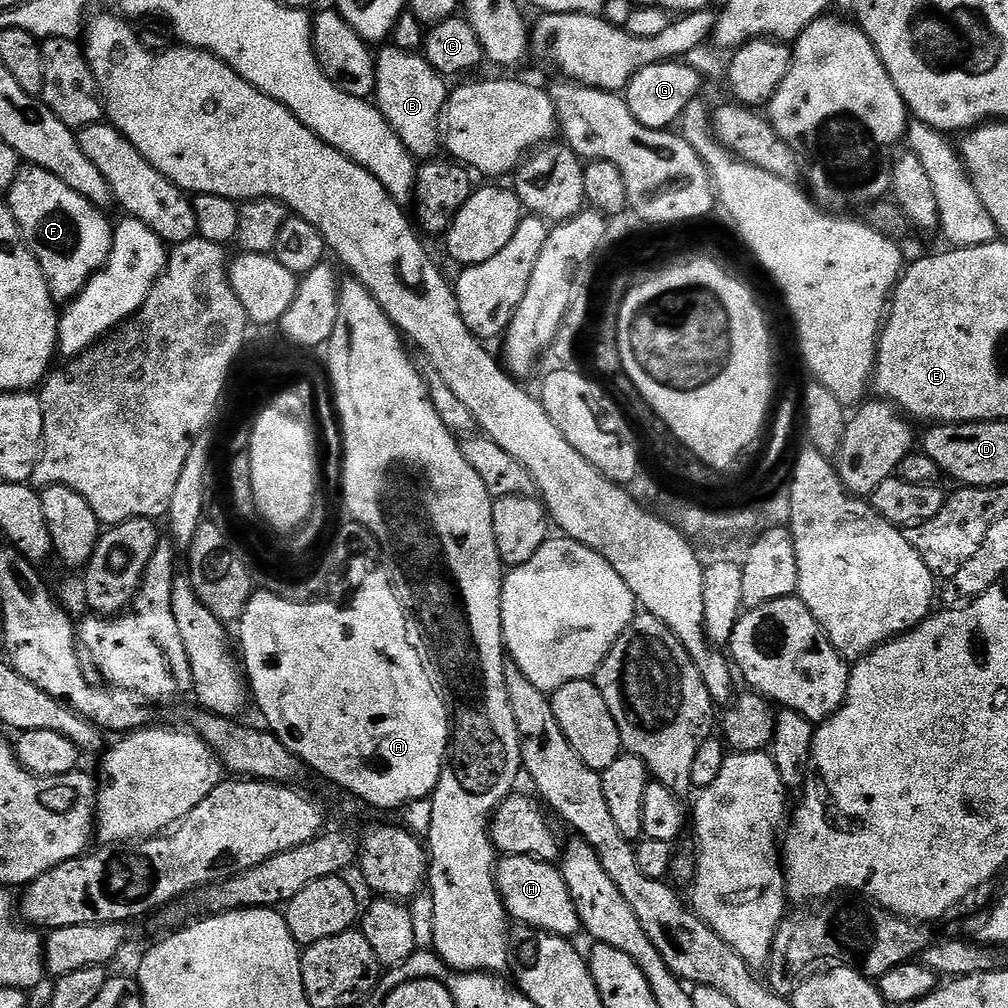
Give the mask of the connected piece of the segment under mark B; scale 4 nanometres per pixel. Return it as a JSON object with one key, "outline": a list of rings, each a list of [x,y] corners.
{"outline":[[[395,46],[384,47],[376,56],[374,103],[394,134],[398,134],[402,146],[406,146],[417,161],[427,162],[442,148],[442,117],[448,102],[449,81],[435,72],[420,52],[406,52]]]}

